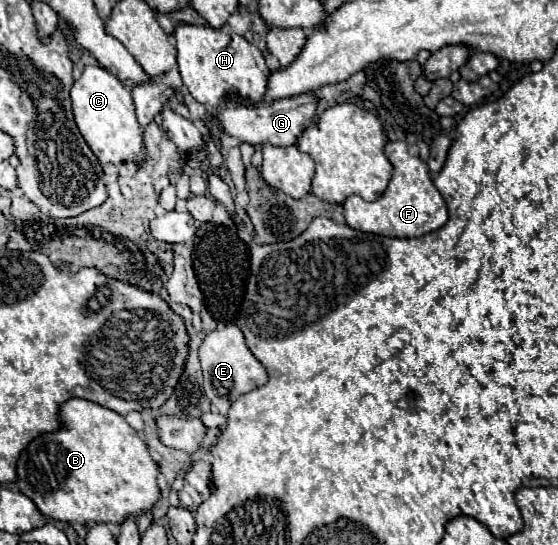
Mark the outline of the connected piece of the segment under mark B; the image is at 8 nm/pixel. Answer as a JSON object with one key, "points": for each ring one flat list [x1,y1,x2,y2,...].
{"points":[[71,398,71,400,67,400,67,402,63,404,63,408,61,408,61,412,59,412,59,420,61,420,61,428,59,428,57,432,41,434,39,438,35,438,35,440,21,452,19,462,17,462,17,486,19,486,19,490,21,490,23,494,27,494,27,496,35,502,35,506,37,506,45,516,49,516,49,518,53,518,53,520,69,522,69,524,75,524,75,522,79,522,79,524,87,524,87,522,95,522,95,524,109,524,109,522,121,524,121,522,125,522,125,520,129,520,129,518,137,518,137,516,141,516,143,512,147,512,147,510,153,508,153,504,155,504,157,498,159,498,159,488,157,488,157,482,155,482,155,478,157,478,157,474,159,474,159,468,157,468,157,464,153,462,153,458,151,458,151,454,149,454,145,442,143,442,143,440,139,438,139,434,125,422,125,418,123,418,121,414,117,414,117,412,113,412,113,410,109,410,109,408,103,408,103,406,95,404,95,402,89,402,89,400]]}

